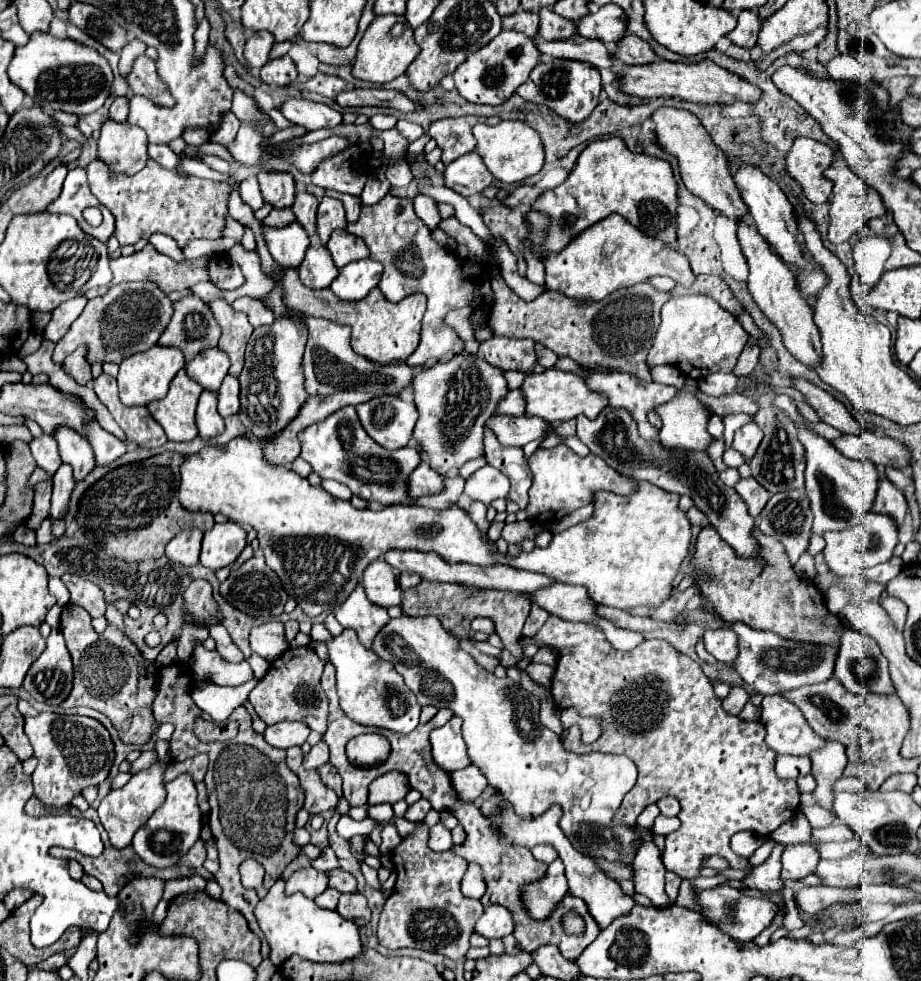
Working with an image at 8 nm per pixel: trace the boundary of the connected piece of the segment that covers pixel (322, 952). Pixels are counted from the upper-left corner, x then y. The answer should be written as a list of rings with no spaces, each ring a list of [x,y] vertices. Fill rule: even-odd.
[[[278,879],[270,887],[268,895],[256,905],[254,915],[270,943],[270,949],[272,949],[270,959],[274,965],[280,965],[284,959],[288,959],[294,953],[308,961],[342,963],[342,961],[354,959],[356,955],[362,955],[364,951],[360,941],[360,927],[356,927],[356,923],[342,919],[336,911],[320,909],[312,899],[304,897],[302,893],[284,895],[282,879]]]

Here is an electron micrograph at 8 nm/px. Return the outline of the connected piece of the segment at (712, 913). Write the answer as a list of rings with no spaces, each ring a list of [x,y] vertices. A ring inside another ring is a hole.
[[[728,885],[698,891],[698,895],[700,895],[700,903],[704,907],[702,915],[706,915],[712,923],[716,923],[722,931],[726,931],[736,941],[752,941],[760,931],[764,931],[770,925],[770,921],[774,919],[776,911],[778,911],[778,907],[772,901],[746,897],[738,889],[732,889]]]

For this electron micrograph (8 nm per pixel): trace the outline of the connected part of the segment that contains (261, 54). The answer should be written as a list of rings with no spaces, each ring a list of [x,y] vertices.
[[[258,31],[252,39],[246,41],[246,47],[244,47],[246,63],[252,69],[262,69],[270,61],[270,49],[272,47],[274,47],[272,35],[268,35],[268,31]]]

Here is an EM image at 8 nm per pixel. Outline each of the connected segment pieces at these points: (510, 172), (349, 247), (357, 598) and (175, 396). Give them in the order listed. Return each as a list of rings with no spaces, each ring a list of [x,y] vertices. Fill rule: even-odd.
[[[500,121],[498,125],[476,125],[474,127],[474,137],[478,141],[476,151],[478,155],[484,159],[486,167],[490,169],[490,173],[500,181],[500,183],[520,183],[522,179],[538,173],[544,167],[544,145],[540,135],[526,123],[522,121]]]
[[[332,231],[326,247],[332,253],[332,259],[334,259],[338,269],[342,269],[344,265],[348,265],[352,261],[364,259],[370,253],[366,243],[360,237],[350,235],[348,231]]]
[[[356,587],[350,597],[334,609],[334,615],[342,627],[352,627],[364,647],[370,647],[376,633],[390,621],[384,607],[376,607],[366,595],[364,587]]]
[[[182,369],[170,383],[164,399],[148,403],[152,417],[164,427],[170,441],[192,441],[198,435],[194,415],[196,403],[204,389]]]

